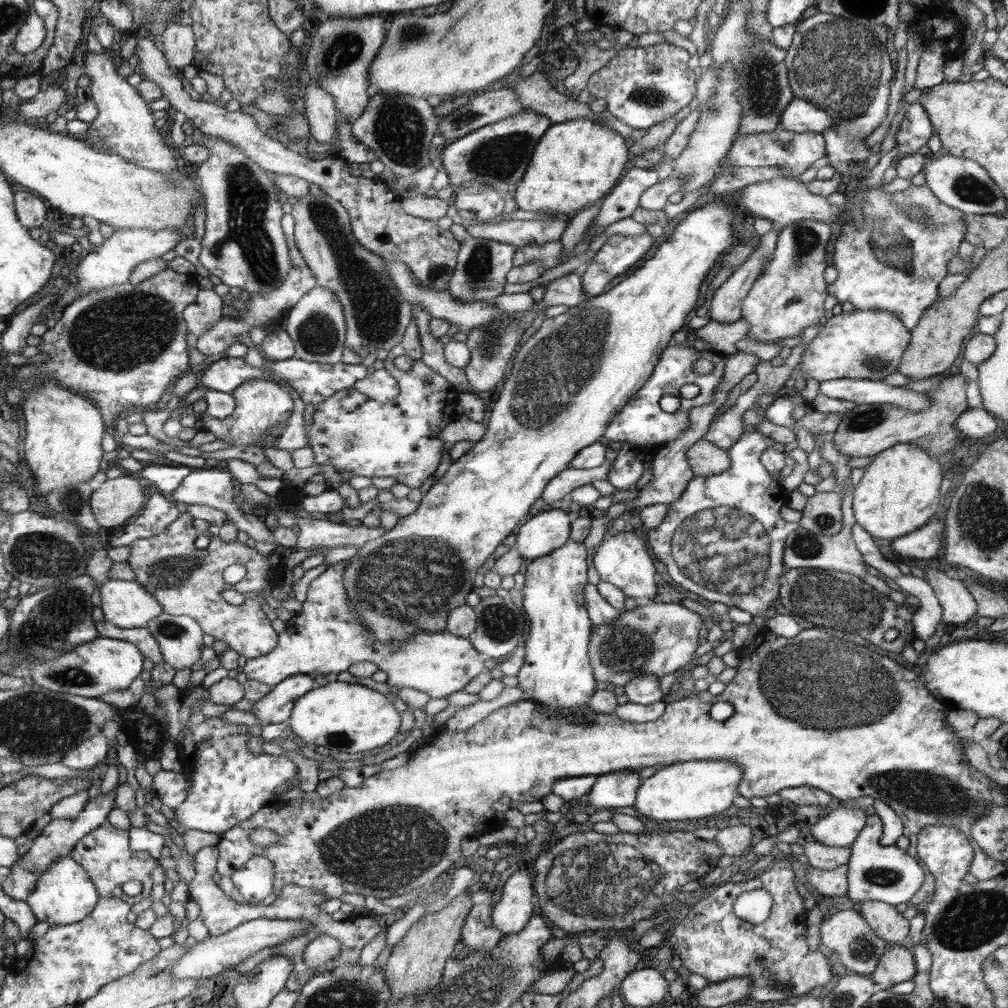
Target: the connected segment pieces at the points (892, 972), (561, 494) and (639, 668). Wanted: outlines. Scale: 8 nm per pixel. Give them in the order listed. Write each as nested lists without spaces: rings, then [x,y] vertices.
[[[893,945],[883,954],[877,968],[870,976],[875,984],[879,984],[883,993],[889,993],[896,984],[914,979],[916,974],[915,958],[907,945]]]
[[[606,460],[597,468],[575,470],[568,467],[566,470],[562,470],[558,476],[550,480],[542,494],[546,506],[566,500],[567,496],[584,484],[593,484],[596,480],[607,480],[613,465],[614,462]]]
[[[653,602],[646,606],[637,606],[632,610],[620,611],[620,616],[610,624],[594,626],[591,640],[588,642],[588,656],[594,669],[595,679],[599,685],[606,683],[624,686],[628,681],[652,673],[660,678],[673,673],[678,668],[686,668],[688,662],[694,658],[694,650],[698,646],[698,632],[704,626],[702,615],[680,605]]]

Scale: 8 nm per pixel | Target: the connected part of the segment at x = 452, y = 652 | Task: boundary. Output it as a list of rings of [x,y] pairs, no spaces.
[[[343,561],[332,565],[323,571],[317,578],[308,585],[307,597],[302,602],[302,609],[299,615],[294,616],[286,631],[280,633],[275,650],[257,659],[248,658],[242,670],[250,680],[257,680],[264,684],[274,686],[283,680],[300,674],[338,674],[347,671],[352,664],[357,662],[373,662],[378,666],[378,670],[383,670],[387,674],[386,683],[389,686],[401,688],[415,688],[426,692],[430,699],[446,698],[453,692],[460,692],[475,676],[484,670],[484,658],[475,648],[469,638],[454,636],[448,630],[444,632],[426,632],[420,630],[416,636],[406,640],[402,646],[384,646],[380,640],[374,638],[374,634],[360,624],[358,616],[350,610],[348,604],[348,592],[344,588],[344,570],[349,564]]]

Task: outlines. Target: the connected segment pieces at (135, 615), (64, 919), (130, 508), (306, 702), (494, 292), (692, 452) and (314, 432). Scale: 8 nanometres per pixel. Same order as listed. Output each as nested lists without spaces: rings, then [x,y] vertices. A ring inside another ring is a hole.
[[[108,579],[100,585],[104,618],[120,628],[144,628],[152,618],[164,612],[151,592],[138,580]]]
[[[62,855],[60,859],[52,863],[48,867],[48,871],[44,871],[36,883],[35,891],[28,896],[25,901],[35,916],[36,922],[46,922],[50,926],[61,926],[62,924],[80,923],[87,919],[99,903],[99,892],[88,876],[88,872],[84,871],[84,867],[72,859],[70,855]]]
[[[127,475],[107,479],[90,498],[90,509],[105,533],[108,526],[110,529],[112,526],[120,526],[130,516],[138,514],[144,504],[146,494],[142,484]]]
[[[332,681],[314,687],[298,700],[288,720],[292,732],[305,745],[314,743],[334,751],[334,755],[366,752],[388,744],[400,730],[400,712],[384,694],[358,683]]]
[[[466,236],[458,249],[458,262],[452,278],[450,278],[448,291],[464,303],[466,301],[468,303],[488,301],[504,294],[507,274],[514,266],[514,256],[517,249],[514,244]]]
[[[700,440],[687,451],[687,460],[696,476],[715,476],[730,467],[726,451],[714,446],[707,440]]]
[[[412,318],[402,341],[384,357],[384,368],[399,382],[398,398],[381,403],[364,396],[363,392],[344,390],[314,406],[314,422],[305,435],[306,447],[314,454],[315,465],[332,466],[336,471],[352,472],[354,476],[370,479],[392,477],[410,489],[420,488],[434,475],[441,461],[441,431],[457,420],[460,391],[434,372],[422,358],[422,340],[416,318]],[[398,356],[408,356],[412,360],[410,370],[402,371],[396,367],[394,360]]]

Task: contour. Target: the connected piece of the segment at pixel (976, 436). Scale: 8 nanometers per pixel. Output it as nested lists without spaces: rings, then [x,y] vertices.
[[[967,408],[966,411],[957,418],[956,429],[966,438],[974,440],[985,440],[986,436],[993,434],[1001,426],[998,418],[989,414],[986,409]]]

